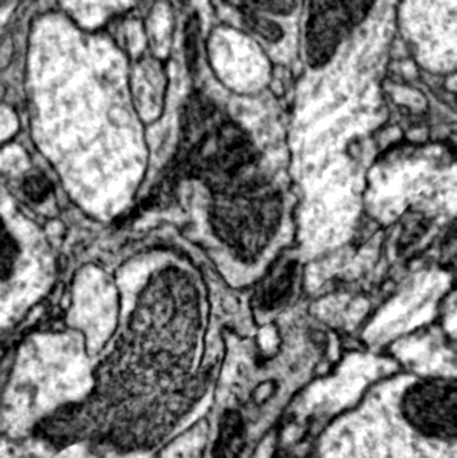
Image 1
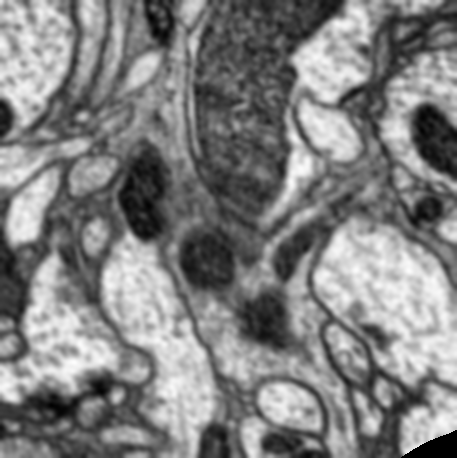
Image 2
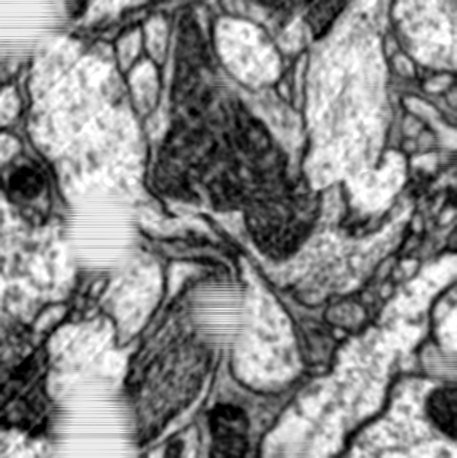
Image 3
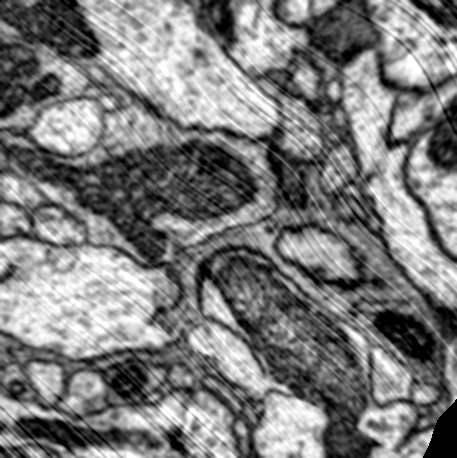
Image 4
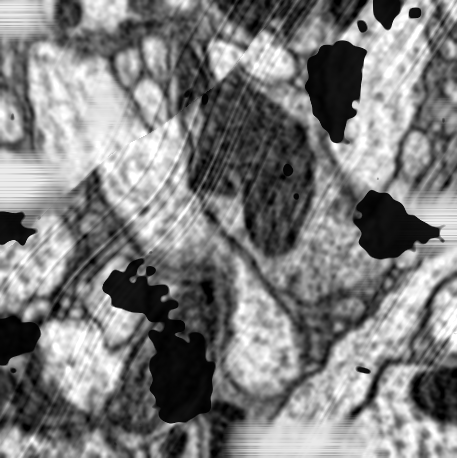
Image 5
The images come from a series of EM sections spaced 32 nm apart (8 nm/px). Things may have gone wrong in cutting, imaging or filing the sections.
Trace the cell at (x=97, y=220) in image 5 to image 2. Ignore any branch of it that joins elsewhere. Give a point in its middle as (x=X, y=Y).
(x=403, y=181)

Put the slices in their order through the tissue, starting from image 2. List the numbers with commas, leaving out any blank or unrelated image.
2, 1, 4, 3, 5

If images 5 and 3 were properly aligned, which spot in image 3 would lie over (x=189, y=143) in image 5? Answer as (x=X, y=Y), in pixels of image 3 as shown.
(x=146, y=148)

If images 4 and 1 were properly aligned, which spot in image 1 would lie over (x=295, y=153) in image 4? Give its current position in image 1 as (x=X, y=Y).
(x=302, y=279)

